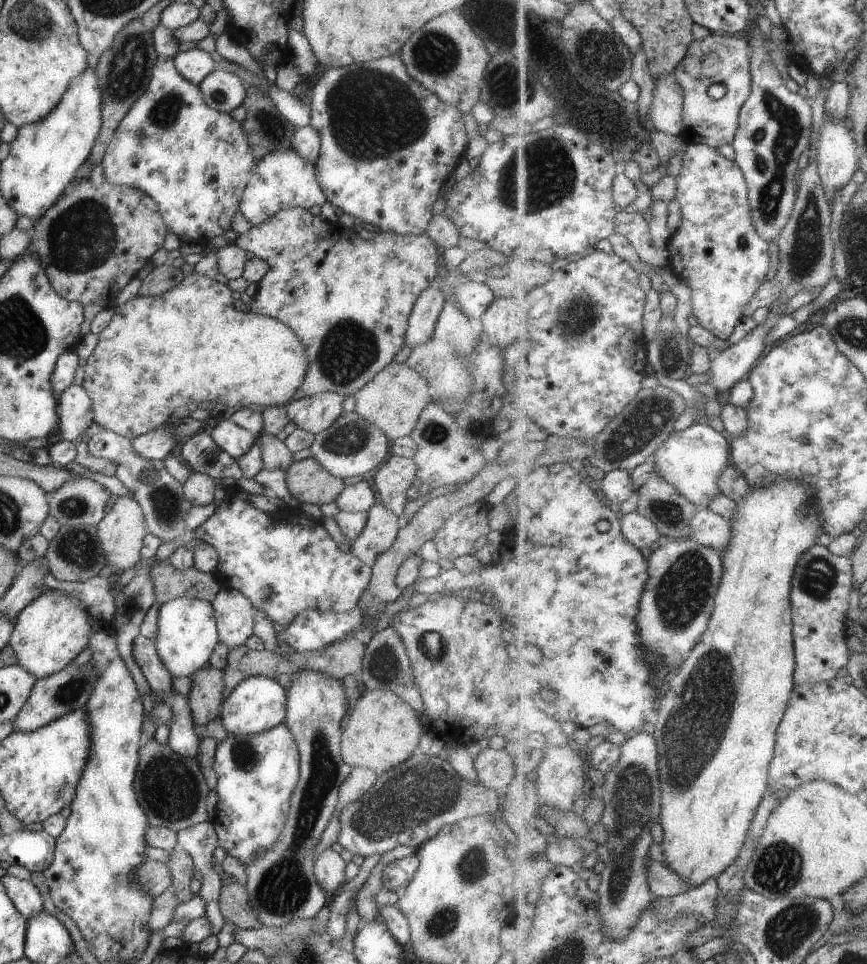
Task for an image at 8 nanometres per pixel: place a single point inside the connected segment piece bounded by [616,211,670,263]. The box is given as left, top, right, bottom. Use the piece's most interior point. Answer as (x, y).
(633, 225)

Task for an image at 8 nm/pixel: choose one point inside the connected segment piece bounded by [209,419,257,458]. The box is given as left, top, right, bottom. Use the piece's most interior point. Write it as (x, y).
(234, 440)

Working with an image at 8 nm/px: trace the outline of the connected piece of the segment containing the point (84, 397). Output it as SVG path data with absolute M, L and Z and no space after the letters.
M72 383L58 394L58 429L61 438L72 441L87 430L92 420L92 402L82 385Z

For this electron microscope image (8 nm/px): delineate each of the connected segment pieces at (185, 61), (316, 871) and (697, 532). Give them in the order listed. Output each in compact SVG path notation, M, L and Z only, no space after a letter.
M193 47L189 50L179 51L174 57L174 65L177 72L193 84L198 85L202 78L205 78L211 71L215 69L215 57L197 47Z
M330 848L320 852L313 861L312 871L315 880L329 897L334 896L345 884L345 865L339 853Z
M701 508L691 521L693 536L703 545L726 551L732 539L732 524L709 508Z

